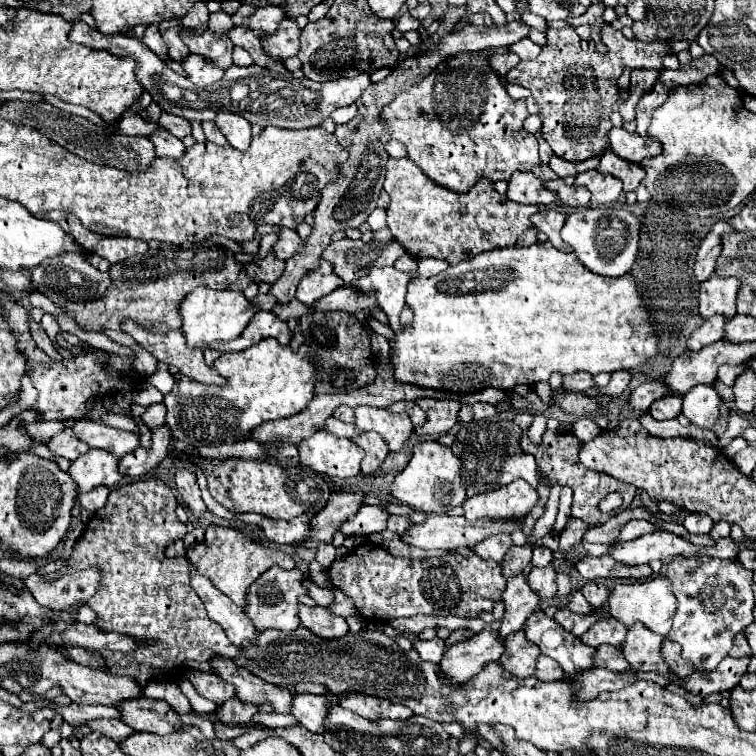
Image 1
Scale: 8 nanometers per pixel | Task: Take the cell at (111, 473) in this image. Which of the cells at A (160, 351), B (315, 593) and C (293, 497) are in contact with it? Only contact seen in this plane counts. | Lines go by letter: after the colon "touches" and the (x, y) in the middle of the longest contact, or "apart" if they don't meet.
A: apart
B: apart
C: apart

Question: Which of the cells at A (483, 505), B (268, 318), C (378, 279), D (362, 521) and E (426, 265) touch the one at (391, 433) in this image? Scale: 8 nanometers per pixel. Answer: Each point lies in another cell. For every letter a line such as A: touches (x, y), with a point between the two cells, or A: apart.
A: apart
B: apart
C: apart
D: apart
E: apart

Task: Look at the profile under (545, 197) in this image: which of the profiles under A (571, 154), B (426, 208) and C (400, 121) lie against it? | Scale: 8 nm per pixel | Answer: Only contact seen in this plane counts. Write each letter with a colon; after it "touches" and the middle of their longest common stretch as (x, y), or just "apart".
A: apart
B: touches (522, 202)
C: touches (518, 171)

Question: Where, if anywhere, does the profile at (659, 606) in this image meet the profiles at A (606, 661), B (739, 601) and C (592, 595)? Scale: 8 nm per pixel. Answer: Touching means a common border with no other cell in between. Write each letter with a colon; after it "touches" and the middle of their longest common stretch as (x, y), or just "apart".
A: apart
B: touches (676, 600)
C: touches (608, 598)

